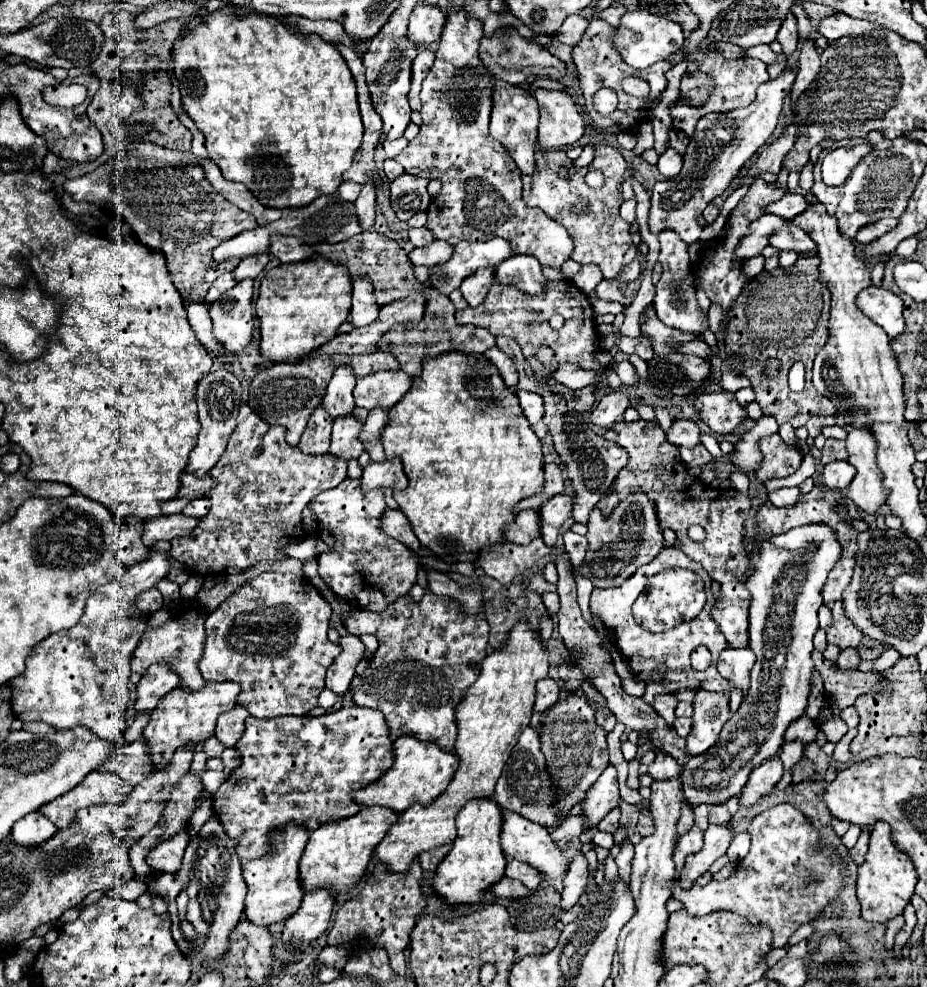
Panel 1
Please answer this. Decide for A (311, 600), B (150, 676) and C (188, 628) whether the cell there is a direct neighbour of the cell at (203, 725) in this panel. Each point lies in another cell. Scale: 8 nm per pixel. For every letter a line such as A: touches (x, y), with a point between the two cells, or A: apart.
A: touches (230, 680)
B: touches (164, 695)
C: touches (192, 689)

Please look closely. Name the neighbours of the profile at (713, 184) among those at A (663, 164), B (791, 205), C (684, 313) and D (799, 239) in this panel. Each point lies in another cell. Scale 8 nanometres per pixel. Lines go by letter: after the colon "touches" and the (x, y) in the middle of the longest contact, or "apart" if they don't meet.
A: touches (679, 170)
B: apart
C: touches (677, 233)
D: apart

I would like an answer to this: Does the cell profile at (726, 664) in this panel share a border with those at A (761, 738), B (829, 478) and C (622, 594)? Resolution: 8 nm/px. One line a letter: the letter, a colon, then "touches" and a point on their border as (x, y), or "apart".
A: touches (751, 668)
B: apart
C: touches (719, 672)

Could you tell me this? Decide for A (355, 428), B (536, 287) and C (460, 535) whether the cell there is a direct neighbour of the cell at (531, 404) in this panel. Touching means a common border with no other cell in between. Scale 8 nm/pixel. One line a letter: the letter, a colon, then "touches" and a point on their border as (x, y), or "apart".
A: apart
B: apart
C: touches (522, 409)

